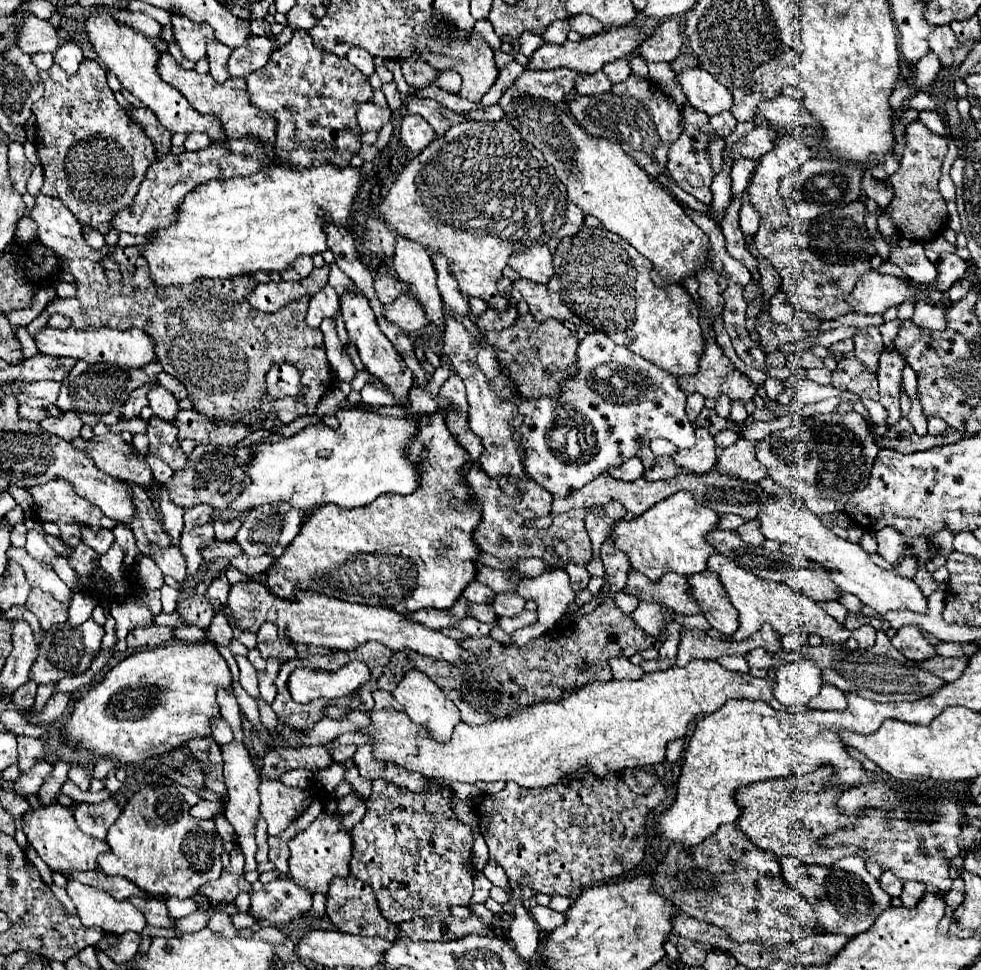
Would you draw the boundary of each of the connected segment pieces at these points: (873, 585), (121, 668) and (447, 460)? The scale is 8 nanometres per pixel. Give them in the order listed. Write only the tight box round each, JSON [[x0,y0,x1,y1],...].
[[759,496,927,614],[63,640,233,764],[267,414,481,612]]

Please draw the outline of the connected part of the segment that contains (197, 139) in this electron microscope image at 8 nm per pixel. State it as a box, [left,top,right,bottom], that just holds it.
[185,132,211,150]

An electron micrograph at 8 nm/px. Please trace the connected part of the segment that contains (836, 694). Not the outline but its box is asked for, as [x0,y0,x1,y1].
[817,684,847,708]

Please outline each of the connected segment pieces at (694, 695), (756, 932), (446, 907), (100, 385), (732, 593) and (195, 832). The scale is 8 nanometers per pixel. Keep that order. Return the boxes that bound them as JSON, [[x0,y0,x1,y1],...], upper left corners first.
[[371,660,785,788],[653,824,817,948],[351,780,477,924],[57,360,161,426],[707,554,851,646],[97,786,223,898]]

